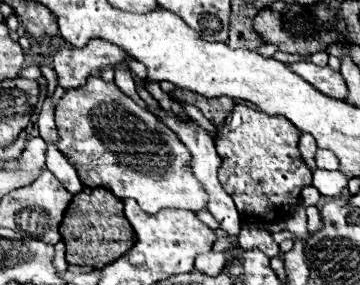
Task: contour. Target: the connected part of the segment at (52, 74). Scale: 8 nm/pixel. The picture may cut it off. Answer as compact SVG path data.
M41 65L39 66L43 77L48 81L47 83L47 94L51 95L54 93L56 87L58 86L57 74L53 68Z

